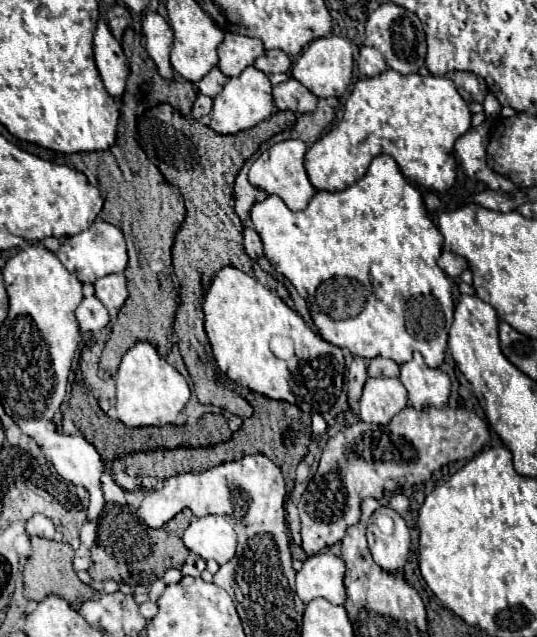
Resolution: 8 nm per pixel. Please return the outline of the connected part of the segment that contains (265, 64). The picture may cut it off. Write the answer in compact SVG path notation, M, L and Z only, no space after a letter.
M271 49L271 51L265 51L265 55L261 55L257 61L255 61L255 67L259 71L263 71L265 75L273 75L273 73L287 73L289 67L291 67L291 59L279 51L279 49Z

